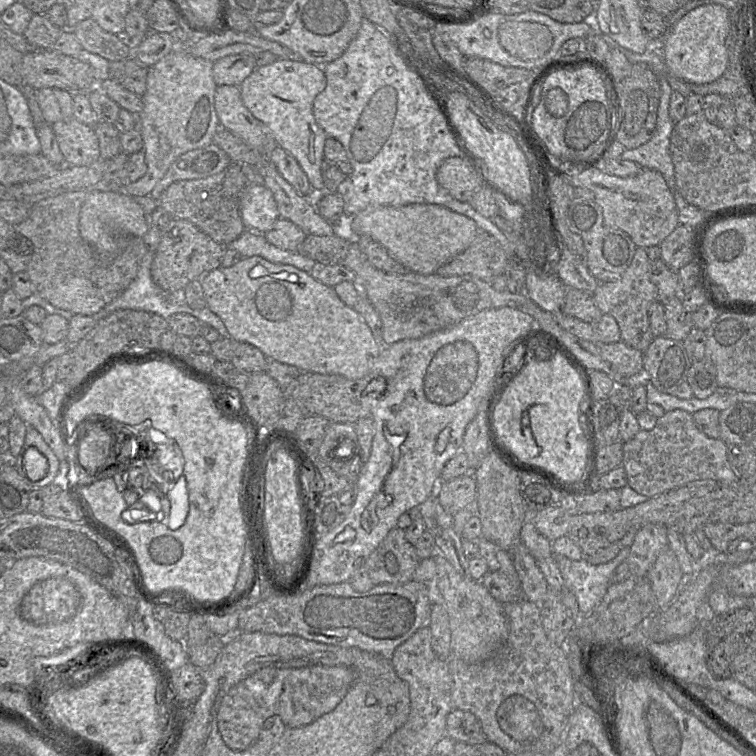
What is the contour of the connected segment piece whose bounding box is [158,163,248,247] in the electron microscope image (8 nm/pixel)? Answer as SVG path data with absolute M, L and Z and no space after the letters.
M231 163L216 175L204 179L181 180L171 184L162 194L158 204L173 219L190 221L212 240L226 247L246 230L240 214L240 200L247 185L245 166Z

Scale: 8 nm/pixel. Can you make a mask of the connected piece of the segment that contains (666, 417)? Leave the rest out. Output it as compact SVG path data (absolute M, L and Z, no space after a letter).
M674 409L666 411L663 416L657 418L653 429L640 429L631 440L623 443L622 466L626 471L627 485L637 493L653 498L668 490L696 481L715 480L722 483L739 483L740 477L728 460L727 449L727 444L721 438L710 438L700 431L691 413Z

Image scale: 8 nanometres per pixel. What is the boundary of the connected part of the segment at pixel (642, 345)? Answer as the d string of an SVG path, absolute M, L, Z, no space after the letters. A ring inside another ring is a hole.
M637 247L631 264L620 279L598 285L592 297L603 314L609 314L617 321L621 341L644 352L654 339L649 325L649 306L659 298L659 291L650 278L650 260L646 249Z

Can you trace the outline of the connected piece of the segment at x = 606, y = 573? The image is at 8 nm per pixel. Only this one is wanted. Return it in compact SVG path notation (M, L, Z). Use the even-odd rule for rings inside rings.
M621 547L615 558L605 564L592 565L584 557L572 561L567 575L563 575L565 588L576 597L581 616L588 615L599 605L605 595L610 578L617 566L626 561L630 547Z

